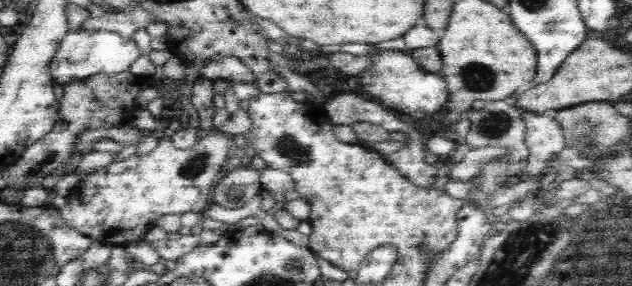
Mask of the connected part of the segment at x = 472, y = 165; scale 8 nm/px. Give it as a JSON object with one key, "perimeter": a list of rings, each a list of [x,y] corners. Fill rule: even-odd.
{"perimeter":[[[495,146],[470,149],[459,162],[453,162],[449,172],[449,181],[469,182],[480,172],[485,160],[501,156],[503,152],[509,153],[509,150]]]}

